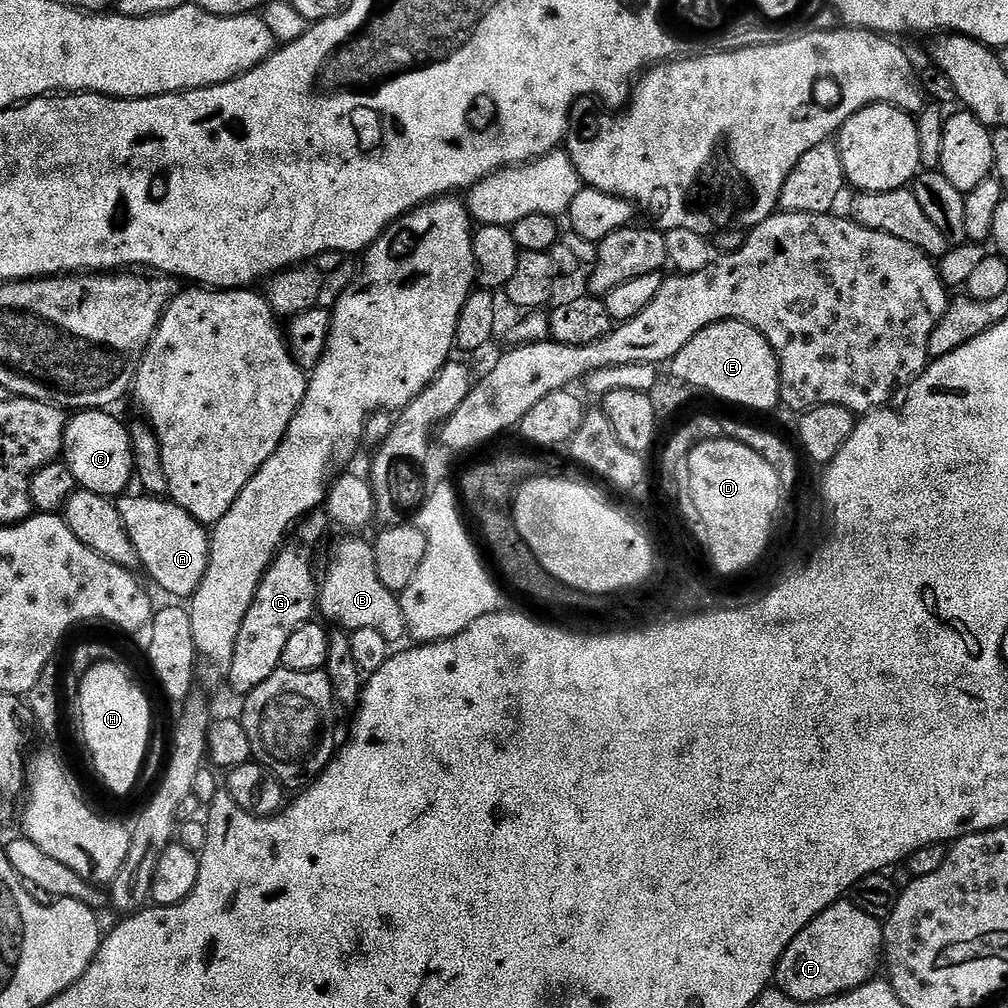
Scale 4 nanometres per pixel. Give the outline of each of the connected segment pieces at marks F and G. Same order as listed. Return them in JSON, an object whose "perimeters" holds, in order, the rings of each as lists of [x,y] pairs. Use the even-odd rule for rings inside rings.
{"perimeters":[[[[845,898],[831,904],[818,918],[811,920],[804,929],[790,942],[788,949],[776,967],[774,984],[779,991],[791,998],[802,1002],[805,1006],[815,1005],[818,1000],[830,1000],[833,996],[842,996],[846,992],[853,992],[877,975],[876,967],[881,967],[884,950],[884,929],[881,921],[870,918],[866,910],[858,910],[851,899]]],[[[290,544],[276,553],[258,586],[258,594],[254,594],[250,610],[246,610],[246,618],[242,618],[242,630],[238,630],[238,642],[234,642],[234,662],[230,662],[226,681],[227,687],[237,692],[237,697],[243,698],[258,690],[270,674],[280,669],[282,649],[290,634],[317,615],[318,572],[316,576],[312,569],[312,552],[304,544]]]]}

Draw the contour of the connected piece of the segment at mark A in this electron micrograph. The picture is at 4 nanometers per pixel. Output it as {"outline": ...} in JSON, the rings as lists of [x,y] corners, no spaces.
{"outline":[[[125,494],[115,501],[118,514],[122,516],[124,529],[140,559],[140,568],[148,571],[148,576],[164,592],[172,596],[190,598],[198,590],[202,578],[206,578],[206,566],[210,558],[210,532],[205,525],[191,516],[182,506],[173,504],[171,499],[139,494]]]}

